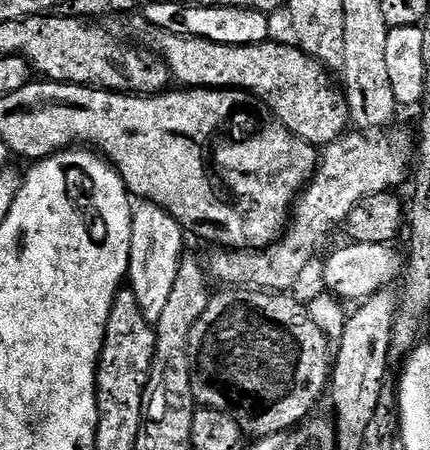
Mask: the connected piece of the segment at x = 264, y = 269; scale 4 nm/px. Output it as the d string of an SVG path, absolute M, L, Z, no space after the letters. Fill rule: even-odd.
M346 132L340 137L338 140L334 140L330 145L323 147L322 153L318 158L318 165L316 168L316 175L312 178L311 182L308 183L307 186L304 187L302 193L297 197L291 211L290 211L290 221L280 239L279 242L274 243L273 246L268 246L264 250L229 250L227 248L212 248L212 250L208 254L208 258L206 257L206 269L208 272L209 279L213 283L221 282L219 285L224 288L255 288L258 290L266 290L269 292L288 292L291 291L291 286L295 284L296 281L299 280L300 277L304 274L304 269L307 268L308 265L312 262L312 257L315 256L316 253L319 252L320 249L323 248L324 245L328 242L328 237L331 236L332 233L335 232L336 229L341 229L342 224L347 223L348 217L350 216L350 212L354 209L354 207L360 203L362 200L366 200L370 196L374 196L375 194L386 194L392 191L395 191L396 186L400 186L404 181L409 181L410 178L410 163L413 161L414 154L414 146L407 142L404 138L380 138L384 136L369 136L364 132Z

